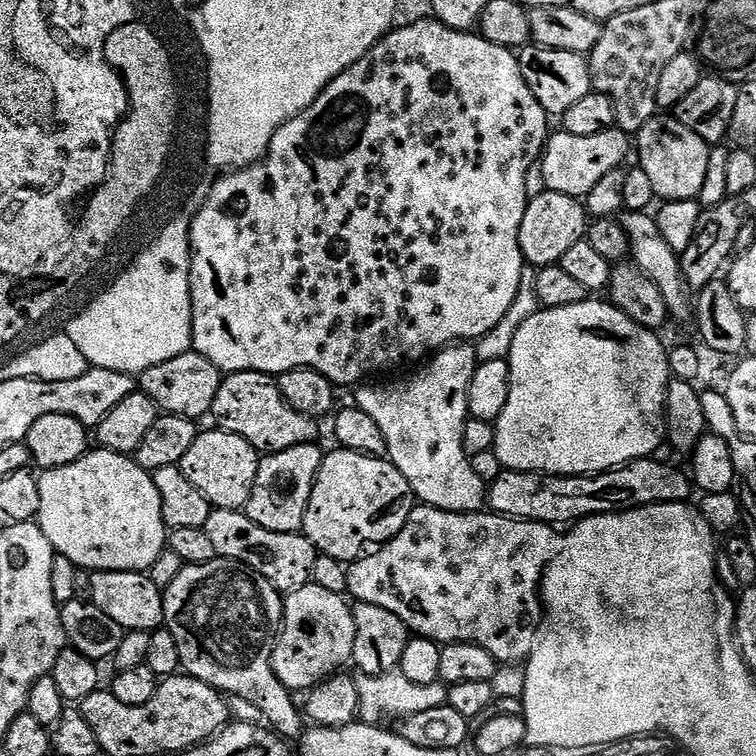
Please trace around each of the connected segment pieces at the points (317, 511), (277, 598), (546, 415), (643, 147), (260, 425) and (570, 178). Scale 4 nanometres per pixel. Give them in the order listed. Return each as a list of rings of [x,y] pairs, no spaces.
[[[329,451],[320,464],[304,511],[302,532],[317,553],[351,562],[369,546],[387,544],[400,533],[412,513],[414,497],[410,482],[391,460],[361,452],[335,451]]]
[[[217,558],[202,566],[185,564],[178,578],[170,582],[164,593],[164,624],[178,642],[181,669],[196,680],[206,682],[221,694],[245,699],[262,712],[262,720],[271,731],[288,742],[299,741],[306,728],[301,709],[292,699],[293,693],[274,674],[272,649],[274,637],[279,633],[284,619],[284,600],[281,593],[266,578],[237,560]]]
[[[589,298],[574,306],[558,306],[557,308],[540,308],[533,311],[522,326],[518,326],[518,334],[514,334],[514,342],[508,355],[508,373],[510,374],[510,394],[506,398],[506,406],[496,421],[496,443],[494,451],[503,462],[505,469],[513,472],[542,472],[550,476],[587,476],[601,472],[609,472],[635,460],[647,460],[655,453],[662,442],[662,400],[659,395],[652,396],[648,389],[648,360],[644,355],[648,352],[649,329],[638,326],[622,310],[618,310],[607,299]]]
[[[657,114],[650,118],[650,122],[646,122],[646,126],[642,126],[642,130],[635,133],[634,152],[635,155],[636,152],[640,155],[638,167],[646,170],[646,175],[650,177],[650,183],[654,186],[654,194],[661,201],[696,200],[699,197],[702,182],[706,182],[706,169],[710,167],[712,148],[702,138],[698,138],[694,130],[682,126],[682,122],[678,122],[675,115]]]
[[[234,372],[225,375],[221,379],[218,394],[214,398],[210,416],[211,419],[216,419],[217,429],[238,434],[238,438],[246,438],[246,442],[250,442],[250,446],[254,446],[261,454],[281,452],[290,450],[290,446],[313,443],[320,432],[319,426],[316,425],[319,423],[313,417],[302,414],[288,405],[286,398],[282,398],[279,383],[266,372]]]
[[[615,126],[602,130],[602,134],[589,134],[586,138],[557,130],[549,135],[548,143],[539,157],[538,172],[540,168],[540,176],[544,179],[543,187],[547,191],[583,198],[590,194],[590,189],[605,174],[610,174],[610,170],[625,163],[623,160],[627,158],[628,152],[630,156],[629,133]]]

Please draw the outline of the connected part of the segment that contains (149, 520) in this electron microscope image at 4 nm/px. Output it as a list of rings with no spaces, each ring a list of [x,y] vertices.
[[[89,450],[85,452],[82,458],[78,458],[78,462],[70,462],[70,466],[58,466],[41,471],[38,479],[40,482],[40,515],[38,517],[40,529],[44,531],[46,538],[50,538],[50,542],[55,546],[57,553],[70,558],[70,562],[74,562],[77,569],[87,569],[92,572],[126,570],[127,572],[147,573],[154,566],[154,562],[158,562],[158,554],[166,551],[169,529],[164,526],[162,498],[158,498],[158,486],[154,486],[152,473],[142,466],[138,466],[131,455],[107,450]]]

